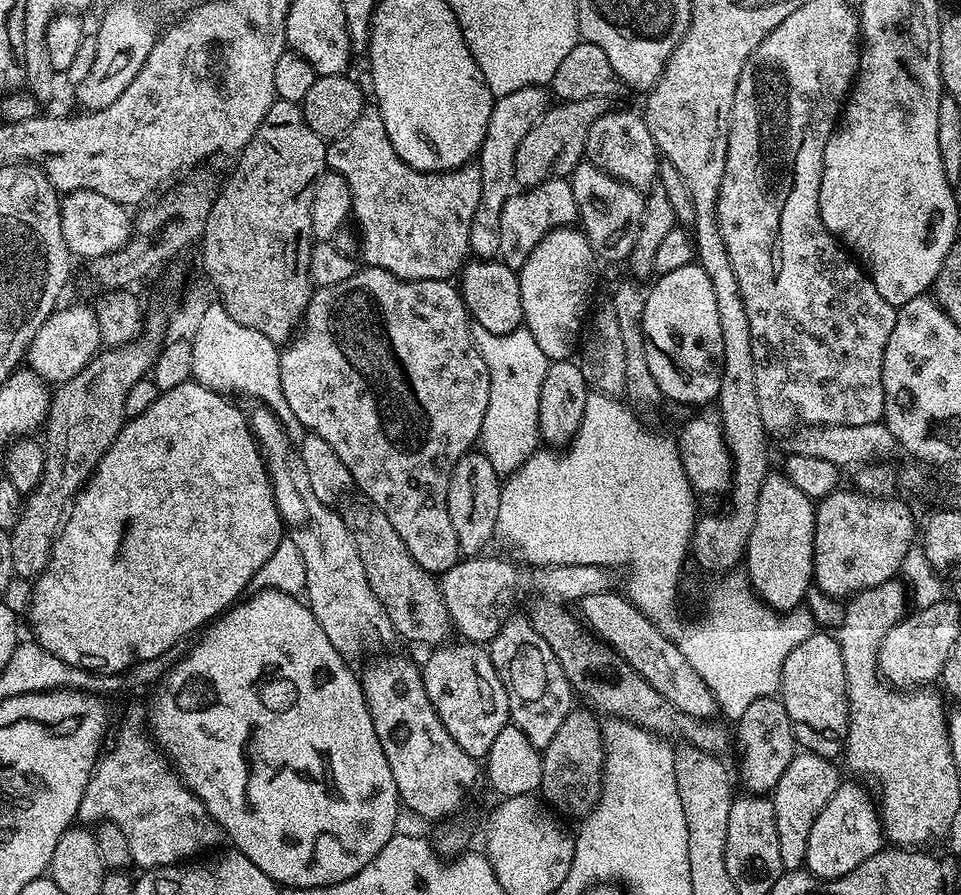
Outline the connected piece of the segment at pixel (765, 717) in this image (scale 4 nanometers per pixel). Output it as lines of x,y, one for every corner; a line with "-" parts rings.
779,695
767,696
766,698
758,698
755,702
750,702
750,706
746,706
746,710
742,710
742,718
735,721
734,734
738,739
740,738
740,776
738,772
738,780
744,783
743,791
748,794
768,794
773,788
778,786
778,778
782,778
782,774
786,774
786,766
790,766
790,762
795,758
798,745
796,742
796,735
794,734
794,726
790,722
790,714
786,714
786,706
780,701

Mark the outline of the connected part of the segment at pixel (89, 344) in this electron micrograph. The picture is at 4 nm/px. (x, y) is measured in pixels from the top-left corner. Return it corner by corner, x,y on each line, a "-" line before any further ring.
72,304
69,308
57,307
55,312
42,322
38,334
30,342
26,353
26,364
41,380
52,386
65,384
74,374
82,370
101,351
102,341
95,307
84,304

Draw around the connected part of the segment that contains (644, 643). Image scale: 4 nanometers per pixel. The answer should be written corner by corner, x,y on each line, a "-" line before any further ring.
609,590
602,594
590,594
590,598
579,601
578,612
583,623
625,659
654,690
658,690
658,694
662,694
666,702
670,702
682,714
711,721
718,709
710,686
706,686
698,670
694,670
694,666
686,662
682,650
678,650
678,646
674,646
674,642
670,642
670,638
666,638
666,634
662,634
662,630
658,630
658,626
654,626
654,622
650,622
646,614
642,614
642,610
634,607
627,595
617,592

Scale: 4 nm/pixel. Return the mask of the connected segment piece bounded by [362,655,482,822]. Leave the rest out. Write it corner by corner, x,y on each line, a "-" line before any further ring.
379,656
372,658
377,660
369,659
363,665
365,668
364,672
362,671
362,683
366,706
374,722
374,734
378,734
378,742
382,742
382,754
386,754
386,762
390,762
390,774
394,774
394,786
400,792
400,803
407,811
409,808
414,815
421,816
424,820
447,820
463,809
460,807
467,802
476,779
479,776
481,779
481,769
480,772
476,769
478,760
466,754
447,733
442,719
427,697
426,686
421,676
421,665
407,660
404,656

